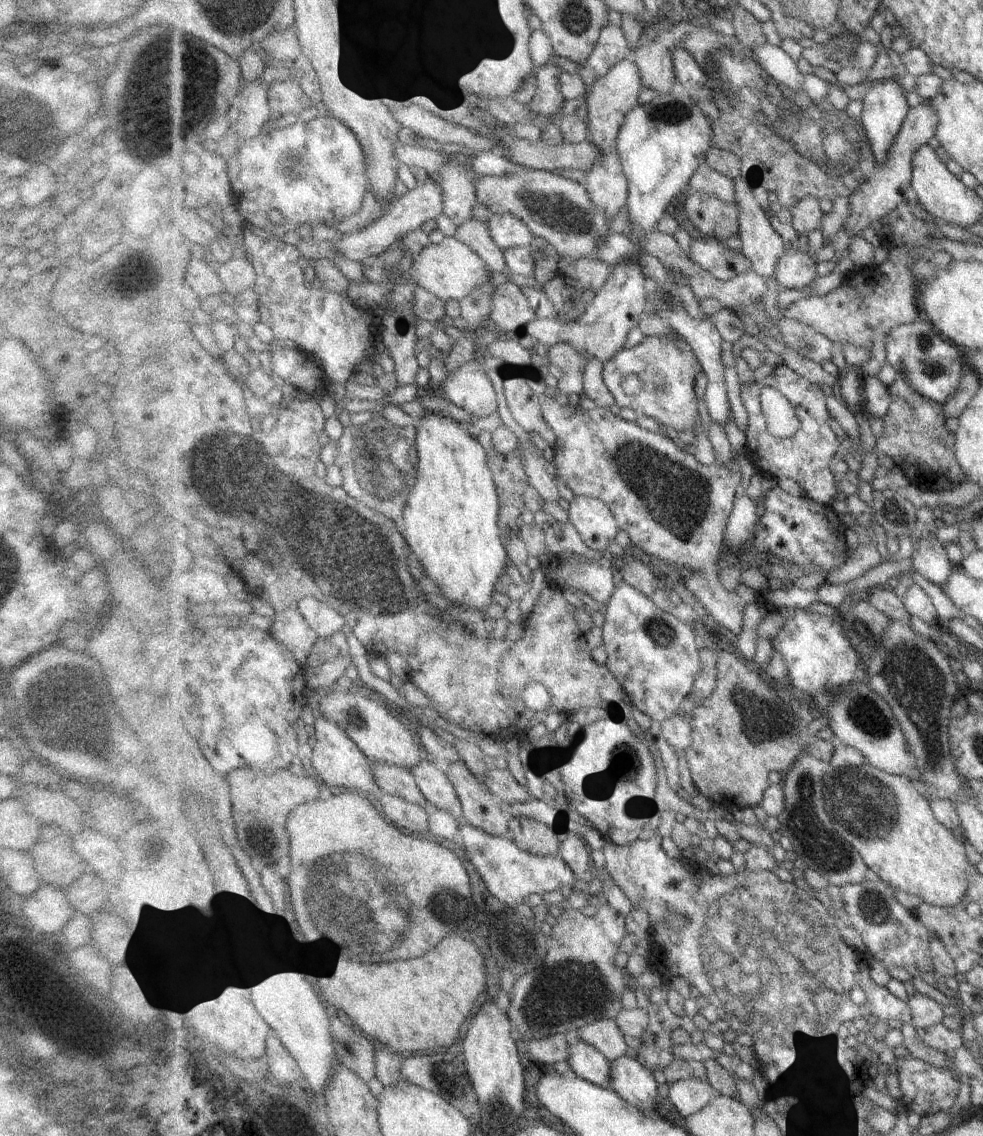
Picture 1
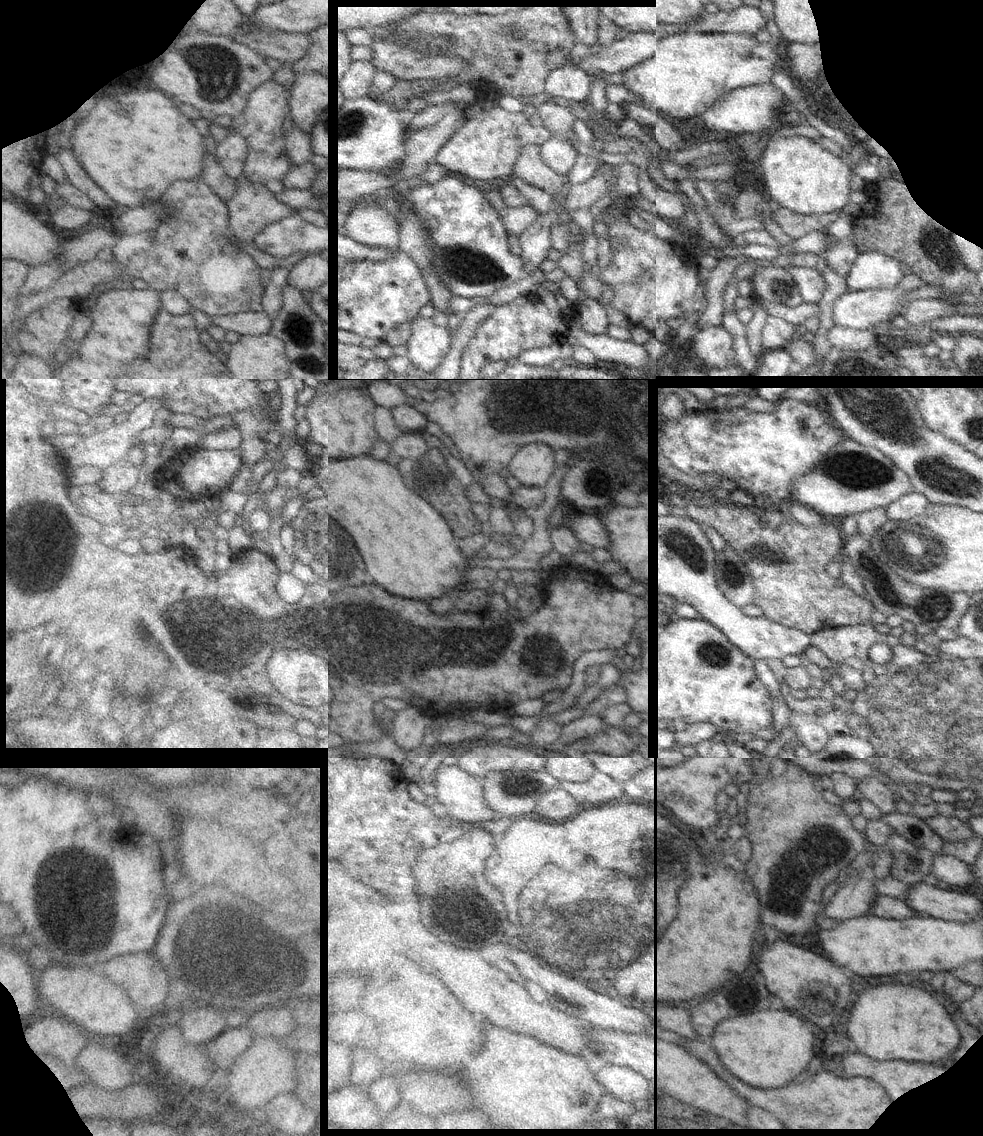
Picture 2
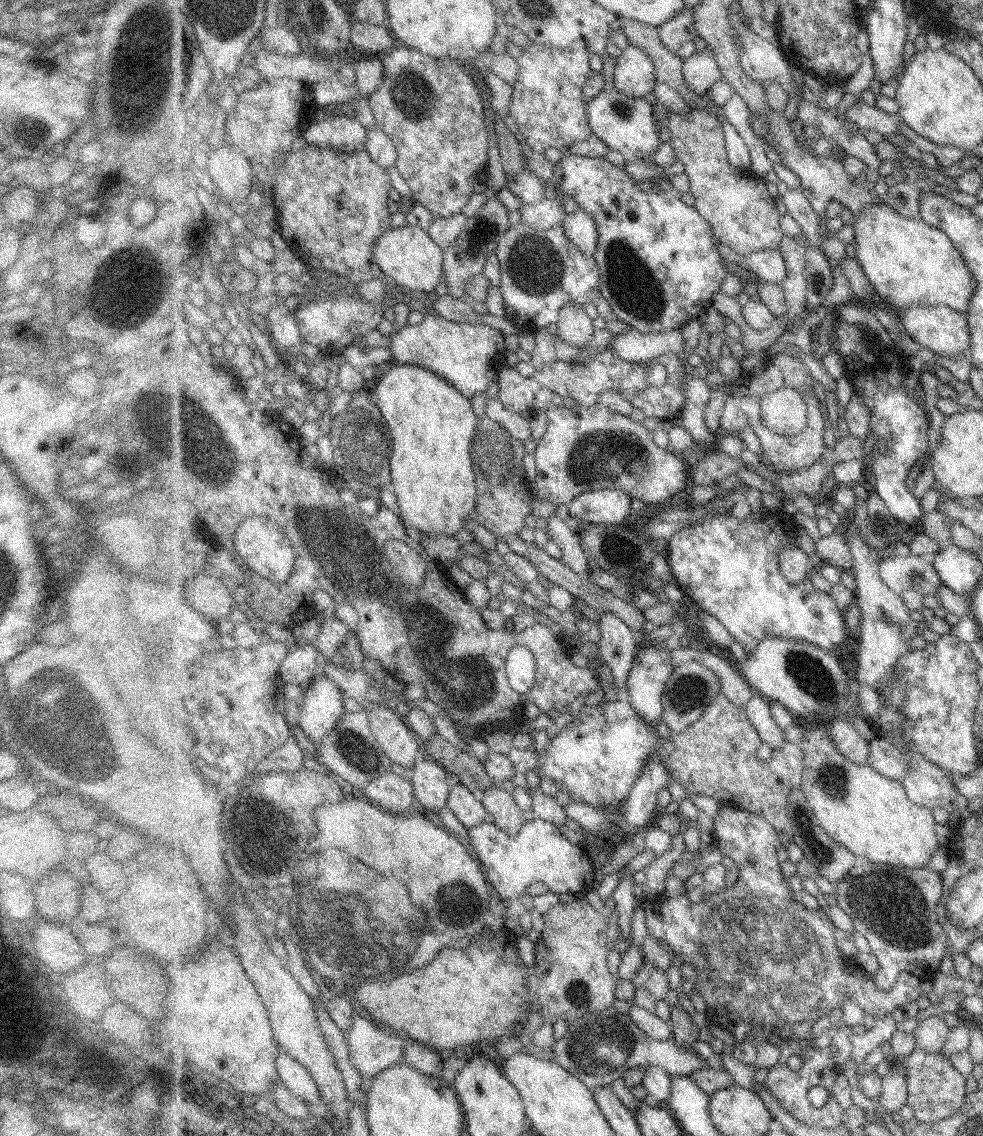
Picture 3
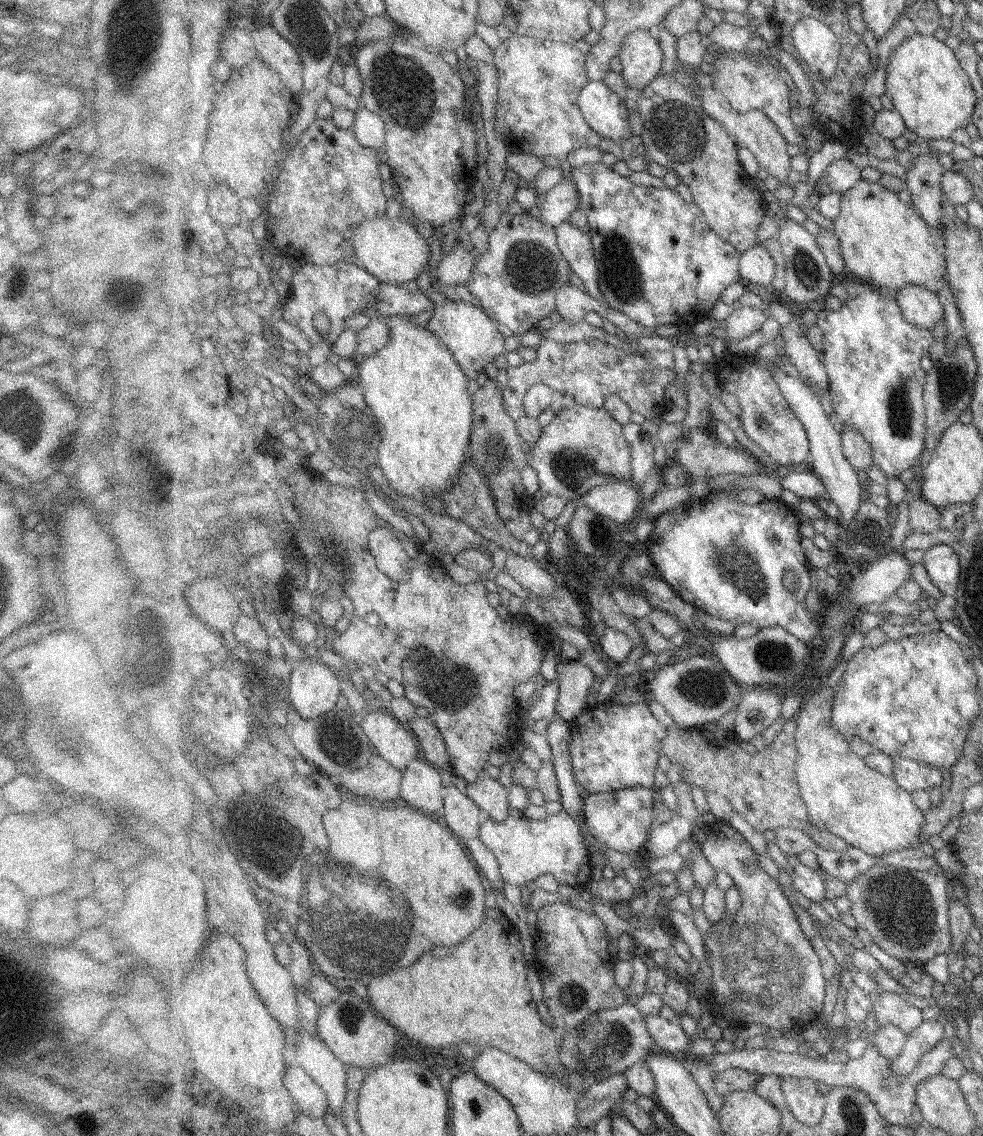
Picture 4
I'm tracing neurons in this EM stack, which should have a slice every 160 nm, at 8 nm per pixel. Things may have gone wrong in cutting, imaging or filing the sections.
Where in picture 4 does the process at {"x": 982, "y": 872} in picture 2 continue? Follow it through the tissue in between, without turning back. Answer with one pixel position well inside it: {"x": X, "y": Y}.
{"x": 745, "y": 1116}

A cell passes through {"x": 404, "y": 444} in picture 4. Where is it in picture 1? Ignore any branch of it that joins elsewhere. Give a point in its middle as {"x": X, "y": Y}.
{"x": 452, "y": 520}

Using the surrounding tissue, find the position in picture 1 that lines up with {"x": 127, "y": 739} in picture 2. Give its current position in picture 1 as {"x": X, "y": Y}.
{"x": 87, "y": 493}

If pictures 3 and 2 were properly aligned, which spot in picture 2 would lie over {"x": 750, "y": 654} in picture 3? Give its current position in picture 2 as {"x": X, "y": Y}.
{"x": 752, "y": 492}

